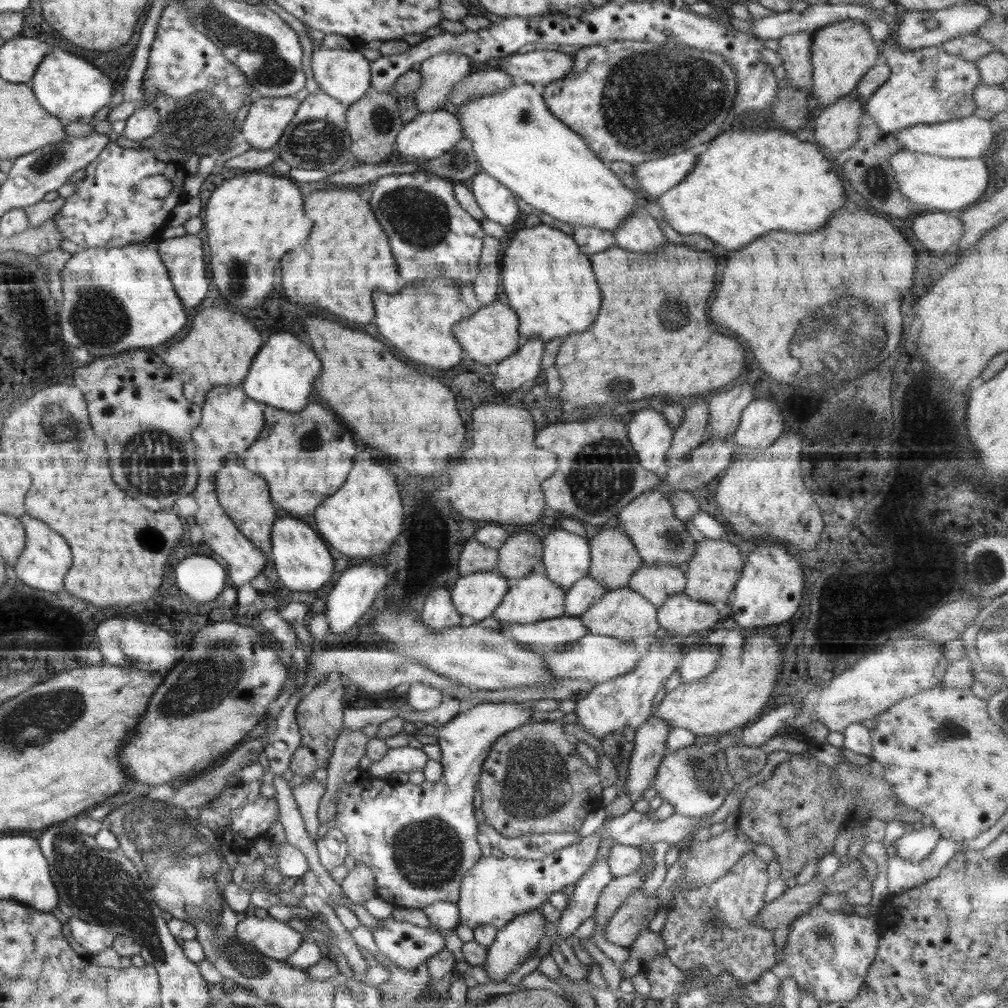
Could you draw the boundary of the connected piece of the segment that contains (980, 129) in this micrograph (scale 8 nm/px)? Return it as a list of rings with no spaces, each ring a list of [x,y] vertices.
[[[970,115],[958,120],[943,123],[918,123],[916,126],[894,132],[894,137],[904,144],[906,150],[926,152],[942,158],[964,158],[982,156],[996,136],[997,127],[992,121]]]

